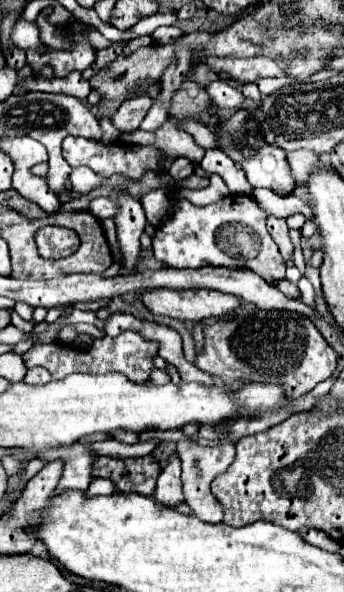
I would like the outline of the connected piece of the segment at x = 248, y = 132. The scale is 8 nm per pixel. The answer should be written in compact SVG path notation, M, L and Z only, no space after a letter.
M237 109L229 119L219 117L217 125L211 125L211 131L217 137L217 149L227 153L245 171L251 187L267 187L279 195L289 195L295 189L295 179L289 173L285 151L265 141L259 129L259 121L251 119L249 109Z

